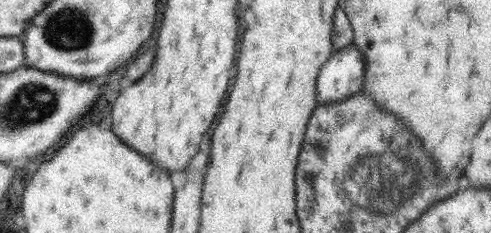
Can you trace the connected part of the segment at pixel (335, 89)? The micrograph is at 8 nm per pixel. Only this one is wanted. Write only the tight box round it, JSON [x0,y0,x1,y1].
[316,44,365,105]

